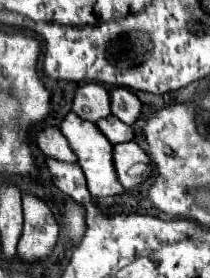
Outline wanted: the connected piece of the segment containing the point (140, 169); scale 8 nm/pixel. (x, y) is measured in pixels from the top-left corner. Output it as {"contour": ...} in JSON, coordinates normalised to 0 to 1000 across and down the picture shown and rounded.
{"contour":[[[648,511],[543,525],[543,597],[562,647],[600,683],[648,676],[724,626],[724,583]]]}

